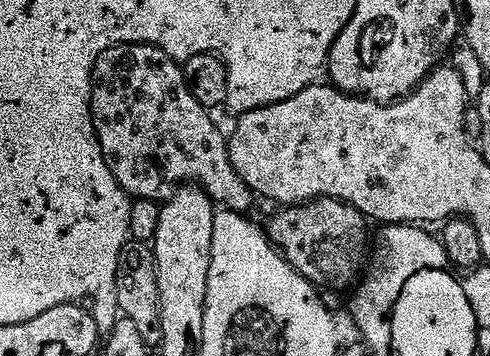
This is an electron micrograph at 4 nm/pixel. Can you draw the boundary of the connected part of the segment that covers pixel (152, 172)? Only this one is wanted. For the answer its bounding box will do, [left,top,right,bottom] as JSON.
[92,44,254,213]

